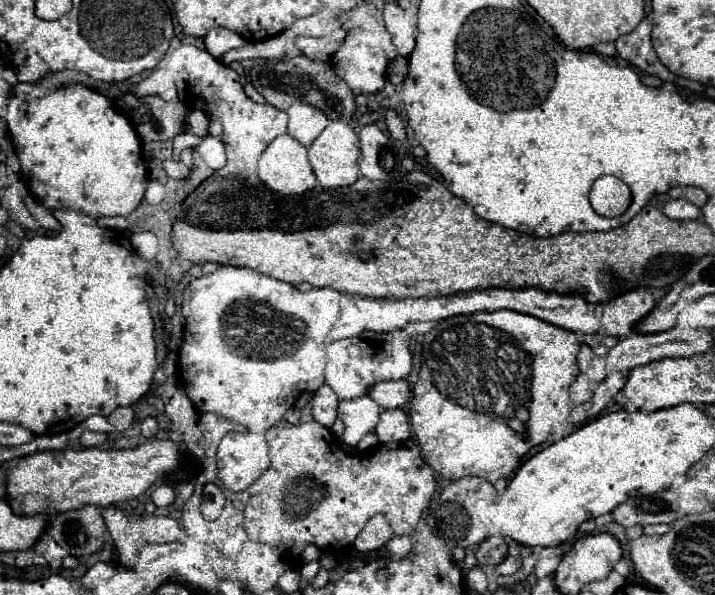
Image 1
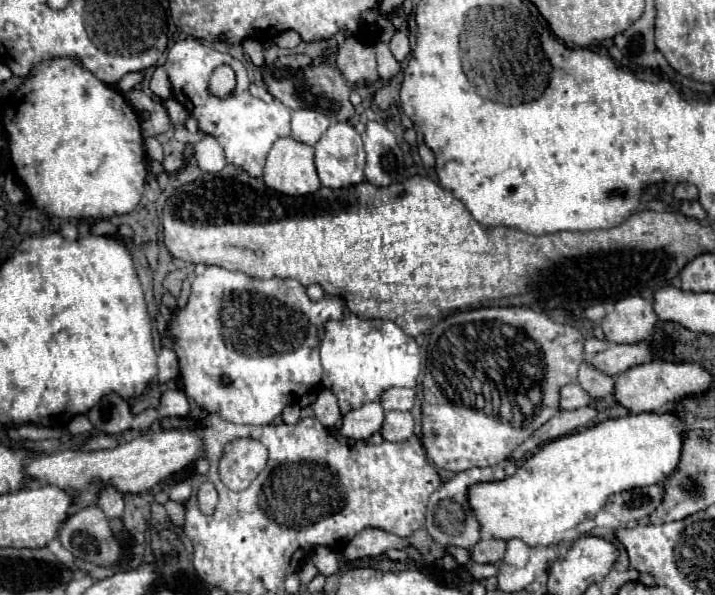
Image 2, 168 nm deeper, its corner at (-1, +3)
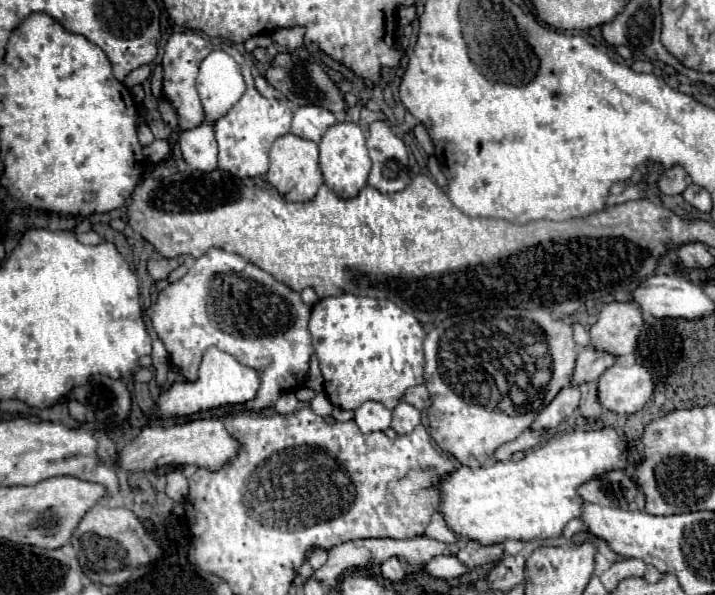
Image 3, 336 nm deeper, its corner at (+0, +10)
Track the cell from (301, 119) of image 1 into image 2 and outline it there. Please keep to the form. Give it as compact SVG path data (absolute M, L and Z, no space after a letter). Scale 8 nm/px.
M295 110L291 120L291 138L313 146L331 126L329 118L315 110Z

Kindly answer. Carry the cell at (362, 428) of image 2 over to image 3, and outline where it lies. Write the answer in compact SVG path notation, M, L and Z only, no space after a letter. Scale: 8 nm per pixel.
M366 401L362 407L354 411L354 421L362 433L386 431L390 427L390 417L392 417L390 409L386 409L378 401Z

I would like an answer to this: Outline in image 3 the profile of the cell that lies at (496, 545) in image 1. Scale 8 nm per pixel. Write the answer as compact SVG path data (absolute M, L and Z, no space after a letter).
M468 541L464 549L458 551L458 559L462 563L466 563L468 567L480 567L480 565L488 565L494 563L496 559L500 559L500 555L504 553L504 545L502 543L494 543L494 545L478 545L476 541Z

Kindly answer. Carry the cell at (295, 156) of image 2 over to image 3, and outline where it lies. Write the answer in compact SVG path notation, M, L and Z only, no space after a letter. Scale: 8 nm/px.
M282 135L274 141L270 151L270 169L264 179L282 193L288 201L310 201L322 185L322 171L318 167L318 144L296 135Z

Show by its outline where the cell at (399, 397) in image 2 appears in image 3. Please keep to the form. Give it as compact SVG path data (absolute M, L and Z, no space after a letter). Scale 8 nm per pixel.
M424 385L410 387L410 389L402 395L402 401L414 405L416 409L426 409L426 407L430 407L430 395L428 395L428 391L426 391Z

